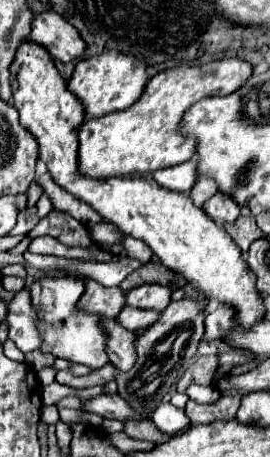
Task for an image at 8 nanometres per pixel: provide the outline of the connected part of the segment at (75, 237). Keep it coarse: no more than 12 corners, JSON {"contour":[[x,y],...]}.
{"contour":[[55,209],[29,231],[67,247],[89,247],[85,223]]}

